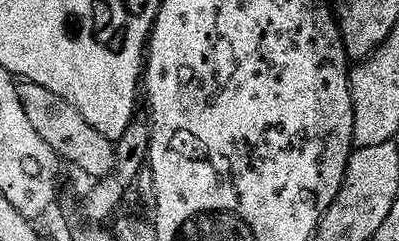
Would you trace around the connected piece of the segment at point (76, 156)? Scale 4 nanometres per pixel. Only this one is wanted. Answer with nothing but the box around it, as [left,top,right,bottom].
[18,80,114,180]

